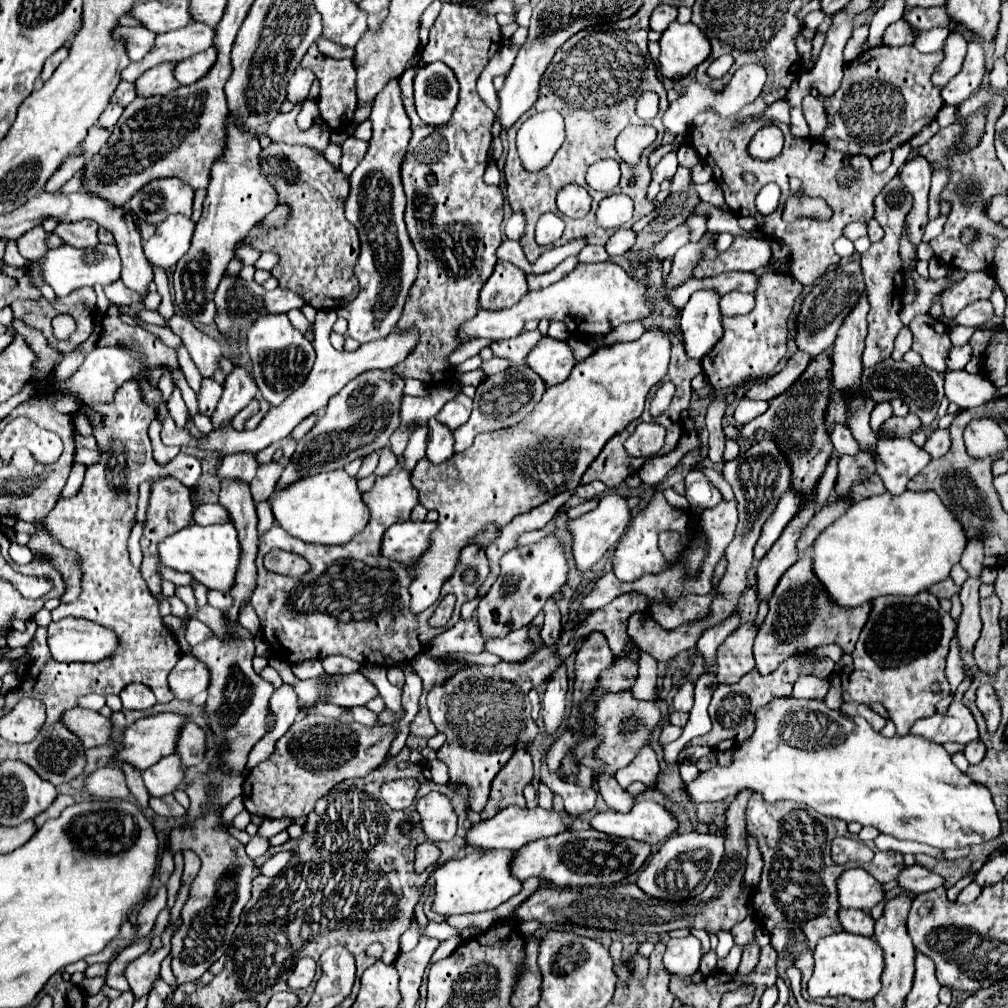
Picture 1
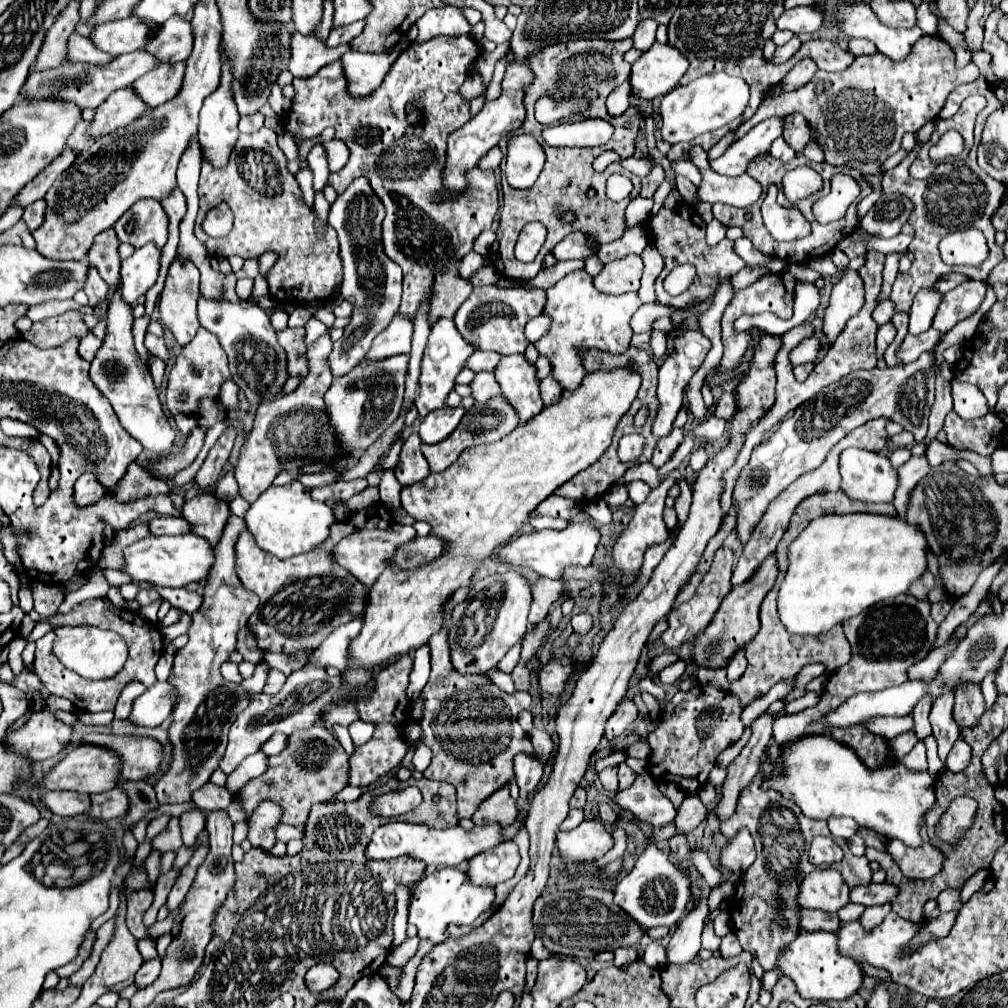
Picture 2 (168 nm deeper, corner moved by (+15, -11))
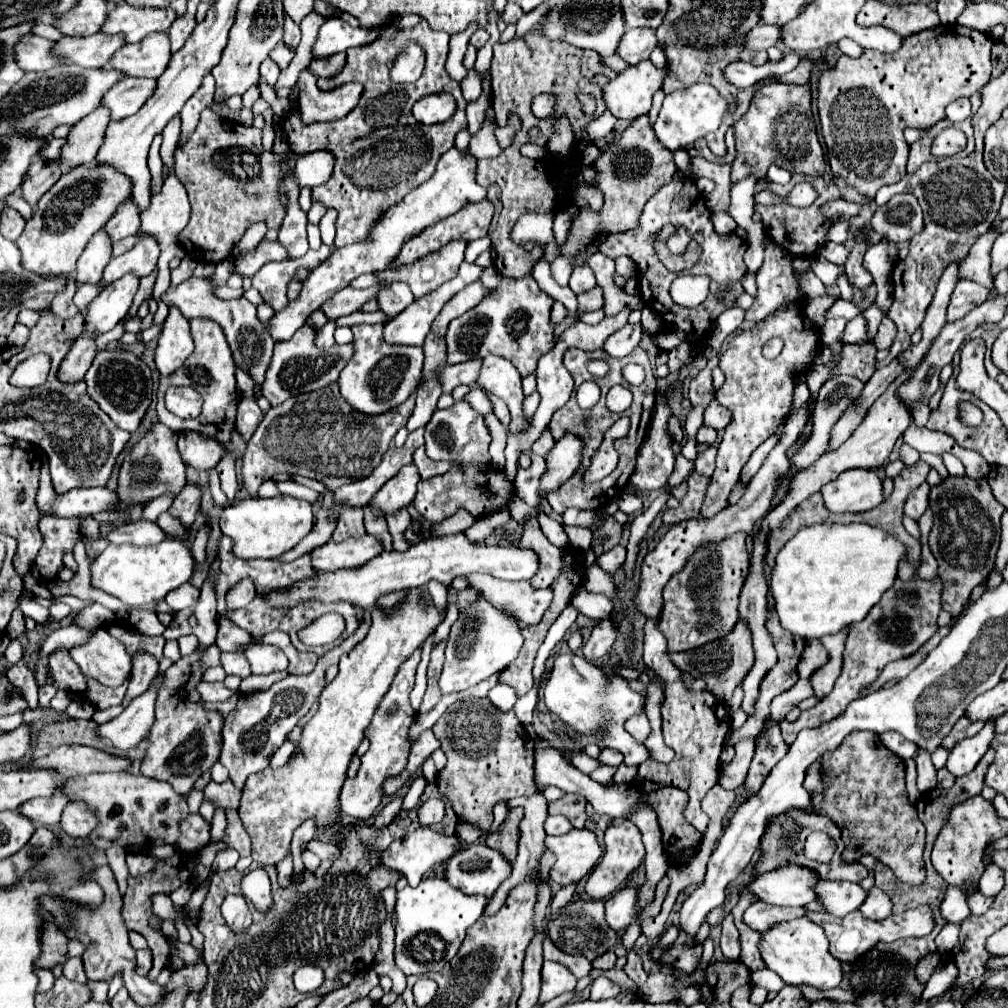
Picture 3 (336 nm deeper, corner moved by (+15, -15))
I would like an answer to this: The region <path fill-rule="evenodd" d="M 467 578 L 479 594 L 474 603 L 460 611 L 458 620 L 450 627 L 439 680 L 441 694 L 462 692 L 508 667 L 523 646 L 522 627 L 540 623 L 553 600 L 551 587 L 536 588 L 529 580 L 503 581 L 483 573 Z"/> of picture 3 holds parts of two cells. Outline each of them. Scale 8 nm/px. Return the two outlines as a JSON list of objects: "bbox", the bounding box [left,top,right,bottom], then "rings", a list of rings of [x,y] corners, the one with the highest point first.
[{"bbox":[467,573,553,626],"rings":[[[474,573],[467,576],[469,585],[478,593],[498,608],[507,608],[515,613],[521,626],[529,626],[540,623],[550,604],[553,600],[553,589],[551,587],[536,588],[531,581],[503,581],[497,577],[483,573]]]},{"bbox":[440,594,524,694],"rings":[[[482,594],[474,603],[460,611],[458,620],[450,627],[445,646],[445,661],[440,674],[441,694],[462,692],[477,685],[490,675],[501,672],[516,660],[524,643],[522,626],[515,613],[490,604]]]}]

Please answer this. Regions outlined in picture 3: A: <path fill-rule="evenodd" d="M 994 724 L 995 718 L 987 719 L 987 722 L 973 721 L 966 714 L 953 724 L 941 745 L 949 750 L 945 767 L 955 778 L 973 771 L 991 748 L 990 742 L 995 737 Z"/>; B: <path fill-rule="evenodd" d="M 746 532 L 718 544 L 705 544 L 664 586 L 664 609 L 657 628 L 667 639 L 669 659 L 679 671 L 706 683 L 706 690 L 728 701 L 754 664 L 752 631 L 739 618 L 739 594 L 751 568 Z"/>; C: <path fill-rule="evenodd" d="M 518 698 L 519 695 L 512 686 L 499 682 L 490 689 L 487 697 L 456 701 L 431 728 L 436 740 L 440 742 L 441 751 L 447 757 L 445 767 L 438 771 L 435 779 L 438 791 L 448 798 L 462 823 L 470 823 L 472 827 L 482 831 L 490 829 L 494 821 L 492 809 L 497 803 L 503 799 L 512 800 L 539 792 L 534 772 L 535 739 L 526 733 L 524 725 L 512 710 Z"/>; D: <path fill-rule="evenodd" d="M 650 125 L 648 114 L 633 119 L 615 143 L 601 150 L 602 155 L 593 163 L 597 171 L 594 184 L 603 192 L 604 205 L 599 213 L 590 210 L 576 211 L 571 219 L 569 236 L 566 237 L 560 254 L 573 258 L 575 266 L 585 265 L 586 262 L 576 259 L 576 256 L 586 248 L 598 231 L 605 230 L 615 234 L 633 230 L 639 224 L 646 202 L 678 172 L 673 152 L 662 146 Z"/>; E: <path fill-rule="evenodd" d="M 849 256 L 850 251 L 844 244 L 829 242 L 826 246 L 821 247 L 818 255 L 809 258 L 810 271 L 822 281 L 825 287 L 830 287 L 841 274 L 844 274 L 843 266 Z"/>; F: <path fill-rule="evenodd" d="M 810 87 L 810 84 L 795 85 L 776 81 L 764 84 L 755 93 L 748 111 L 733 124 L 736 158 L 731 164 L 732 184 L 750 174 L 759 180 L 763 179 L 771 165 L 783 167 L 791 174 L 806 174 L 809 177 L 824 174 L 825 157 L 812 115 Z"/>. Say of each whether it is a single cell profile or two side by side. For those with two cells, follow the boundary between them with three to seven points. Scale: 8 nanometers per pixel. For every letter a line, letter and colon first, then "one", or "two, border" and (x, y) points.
A: two, border (985, 722), (977, 733), (971, 737), (963, 738), (949, 750)
B: two, border (739, 618), (731, 630), (718, 638), (695, 648), (669, 652)
C: two, border (486, 698), (498, 709), (511, 710)
D: one
E: two, border (818, 255), (824, 256), (831, 262), (842, 266)
F: one

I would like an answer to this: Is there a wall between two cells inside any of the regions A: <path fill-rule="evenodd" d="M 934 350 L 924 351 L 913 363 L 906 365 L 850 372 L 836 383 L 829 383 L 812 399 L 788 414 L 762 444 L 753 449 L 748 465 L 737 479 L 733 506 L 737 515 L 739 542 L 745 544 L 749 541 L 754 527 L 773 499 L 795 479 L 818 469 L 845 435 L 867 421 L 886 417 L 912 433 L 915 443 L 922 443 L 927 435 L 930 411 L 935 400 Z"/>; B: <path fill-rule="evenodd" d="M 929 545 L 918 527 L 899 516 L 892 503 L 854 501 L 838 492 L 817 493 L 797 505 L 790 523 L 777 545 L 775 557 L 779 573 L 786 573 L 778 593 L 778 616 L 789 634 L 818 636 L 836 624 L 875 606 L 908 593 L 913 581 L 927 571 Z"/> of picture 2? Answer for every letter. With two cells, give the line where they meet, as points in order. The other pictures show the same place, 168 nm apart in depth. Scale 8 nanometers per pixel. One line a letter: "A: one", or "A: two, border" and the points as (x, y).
A: one
B: two, border (899, 516), (867, 512), (829, 513), (816, 516), (789, 543), (786, 550), (786, 572)

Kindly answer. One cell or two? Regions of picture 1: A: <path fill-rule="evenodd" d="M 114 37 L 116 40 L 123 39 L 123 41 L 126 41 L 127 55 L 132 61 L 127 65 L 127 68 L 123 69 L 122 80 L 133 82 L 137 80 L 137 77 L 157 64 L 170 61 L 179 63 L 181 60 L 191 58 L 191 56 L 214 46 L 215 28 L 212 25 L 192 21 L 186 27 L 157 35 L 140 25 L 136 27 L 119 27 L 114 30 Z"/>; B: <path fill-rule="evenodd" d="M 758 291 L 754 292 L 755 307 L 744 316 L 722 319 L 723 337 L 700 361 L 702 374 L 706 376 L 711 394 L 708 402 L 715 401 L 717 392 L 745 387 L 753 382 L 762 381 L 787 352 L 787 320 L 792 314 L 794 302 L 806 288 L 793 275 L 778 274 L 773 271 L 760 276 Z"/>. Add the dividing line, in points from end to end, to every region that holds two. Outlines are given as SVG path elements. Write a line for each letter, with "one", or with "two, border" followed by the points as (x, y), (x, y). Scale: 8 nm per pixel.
A: two, border (157, 35), (145, 55), (141, 59), (131, 61)
B: one

